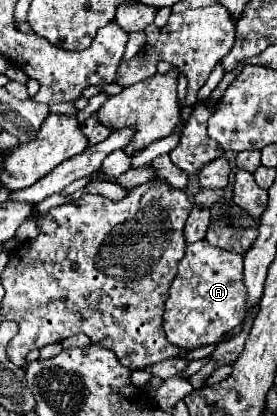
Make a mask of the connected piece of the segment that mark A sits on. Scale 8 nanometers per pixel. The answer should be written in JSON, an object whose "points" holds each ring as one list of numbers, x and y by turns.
{"points":[[205,239,189,245,179,263,179,273,171,283,165,303,163,327,173,345,195,349,209,343,219,343,245,317,245,287,243,287,243,255,223,251,209,245]]}

